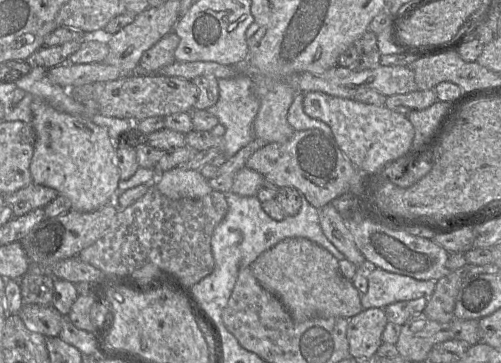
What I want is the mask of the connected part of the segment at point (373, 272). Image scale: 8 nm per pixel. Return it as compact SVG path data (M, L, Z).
M376 267L367 269L368 290L361 296L363 309L385 308L399 302L429 298L436 286L434 280L418 280Z

